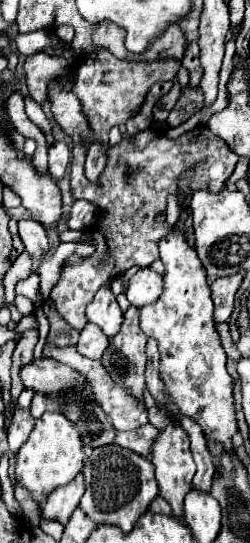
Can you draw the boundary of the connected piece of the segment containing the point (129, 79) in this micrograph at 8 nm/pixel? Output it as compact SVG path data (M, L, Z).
M100 49L80 59L80 67L76 71L76 85L72 91L84 105L84 113L90 117L94 127L94 145L88 149L86 157L86 177L96 181L106 165L106 147L108 147L108 129L118 125L122 127L134 111L140 109L148 89L156 81L172 81L180 69L180 63L174 59L154 61L154 63L132 63L120 61L110 51Z

